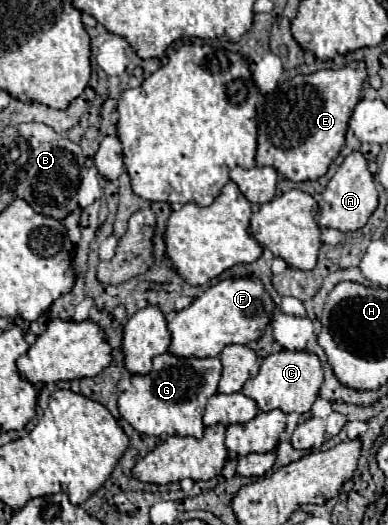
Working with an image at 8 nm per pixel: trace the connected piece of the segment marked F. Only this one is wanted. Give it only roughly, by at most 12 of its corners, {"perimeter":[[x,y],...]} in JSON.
{"perimeter":[[259,279],[211,285],[169,323],[169,353],[217,357],[271,321]]}

